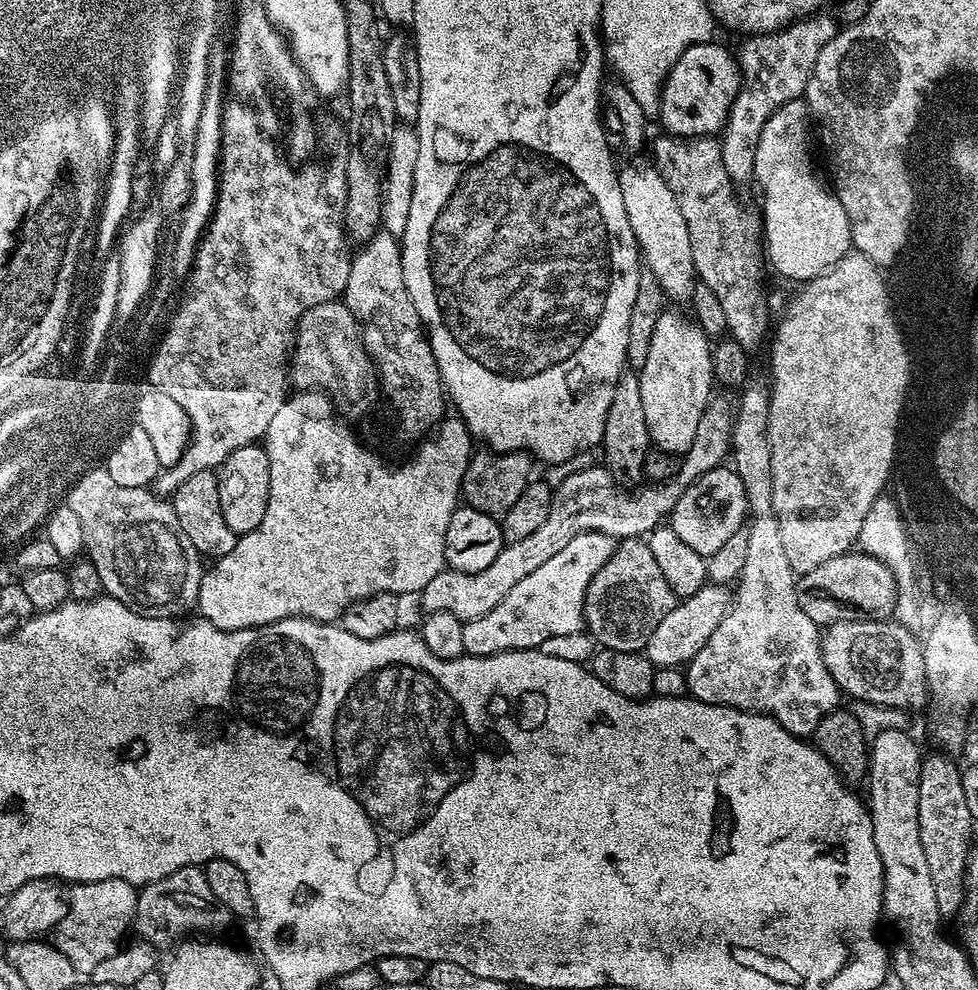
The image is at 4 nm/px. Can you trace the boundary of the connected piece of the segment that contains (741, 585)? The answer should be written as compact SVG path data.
M773 527L769 532L752 532L748 536L748 542L744 546L744 558L740 563L740 579L734 584L734 599L732 607L728 613L722 618L722 622L718 622L718 630L714 630L714 634L710 634L710 638L706 638L706 646L702 646L702 650L698 650L698 654L694 654L694 658L686 665L686 677L688 679L688 696L693 700L701 700L707 704L717 704L718 706L726 706L727 708L737 708L739 712L758 712L761 716L769 716L779 723L792 736L808 738L815 733L818 722L822 722L822 718L826 718L826 714L837 711L841 707L842 693L840 687L834 682L834 678L830 674L830 670L826 670L826 666L817 663L815 669L810 671L810 656L812 658L820 655L820 638L821 629L810 618L806 618L806 614L802 614L802 608L798 606L798 598L796 597L796 580L790 562L786 562L786 549L782 546L782 530Z

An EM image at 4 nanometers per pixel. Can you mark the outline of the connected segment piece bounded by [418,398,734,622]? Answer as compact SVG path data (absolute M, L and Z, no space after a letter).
M709 399L706 410L702 414L702 422L698 422L698 434L687 452L683 453L681 460L684 461L681 462L680 469L673 474L672 480L666 481L665 484L652 484L649 488L644 488L641 492L636 492L631 496L630 493L623 492L619 488L621 485L618 483L617 477L613 476L607 467L595 466L569 471L566 480L555 485L550 514L546 518L546 522L542 522L542 526L538 526L538 530L534 530L534 534L522 538L522 542L505 543L498 558L494 558L494 562L490 562L490 566L486 566L486 570L478 570L478 574L462 574L451 570L434 574L434 578L430 578L430 582L426 582L426 586L418 594L418 600L424 607L423 611L430 613L446 610L462 622L482 618L482 614L489 614L490 610L502 601L502 598L506 598L506 594L510 594L510 589L516 583L522 582L522 578L526 578L526 574L531 574L533 570L538 570L538 566L542 566L542 562L554 558L554 554L558 554L558 550L562 550L562 546L566 546L566 542L570 542L570 538L578 538L578 534L583 532L601 532L607 536L615 536L620 540L631 540L647 537L649 532L661 527L666 518L671 517L674 506L678 502L678 498L682 498L684 491L698 478L702 478L702 474L721 467L729 459L734 404L733 401L716 399Z

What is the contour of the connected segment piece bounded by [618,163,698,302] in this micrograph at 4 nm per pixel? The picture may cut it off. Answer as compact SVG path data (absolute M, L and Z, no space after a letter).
M651 163L640 164L637 168L628 164L619 169L618 175L626 218L630 218L630 230L634 230L636 245L640 247L647 271L660 283L669 301L691 301L698 277L694 253L690 250L690 230L686 230L686 218L682 218L682 210L678 210L678 200L670 186Z

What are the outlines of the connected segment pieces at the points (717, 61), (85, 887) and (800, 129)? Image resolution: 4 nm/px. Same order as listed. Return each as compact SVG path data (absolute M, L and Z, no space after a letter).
M716 43L690 46L664 77L660 89L658 119L664 123L665 133L677 138L712 138L723 129L732 105L732 97L740 89L740 65L733 53L731 56L722 45Z
M106 878L89 884L73 883L67 890L65 916L55 925L56 948L76 968L77 973L90 974L101 963L106 962L125 943L124 931L131 929L136 915L138 888L133 881L122 878Z
M803 99L791 100L782 105L762 126L762 134L756 143L754 154L755 183L760 183L764 195L764 236L768 239L768 256L772 264L784 276L792 280L812 280L832 268L840 259L847 257L852 244L850 224L842 202L838 202L835 192L827 183L820 181L816 164L812 161L812 148L808 145L810 117L807 103Z

